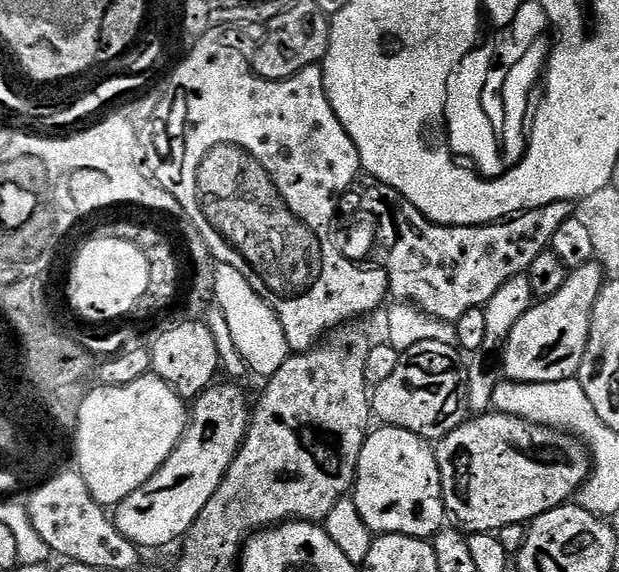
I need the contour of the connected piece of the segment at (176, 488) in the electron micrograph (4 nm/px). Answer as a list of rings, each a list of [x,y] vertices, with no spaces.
[[[217,383],[196,397],[190,408],[188,429],[185,430],[176,449],[170,454],[170,458],[166,458],[164,465],[141,488],[131,492],[121,504],[115,505],[116,528],[132,544],[145,550],[145,548],[164,548],[167,544],[174,543],[176,539],[177,543],[187,536],[198,514],[202,514],[206,502],[210,502],[218,486],[222,486],[222,478],[226,478],[226,470],[230,470],[230,462],[238,454],[250,423],[250,400],[248,404],[247,394],[236,385],[239,383],[228,383],[232,384]]]

